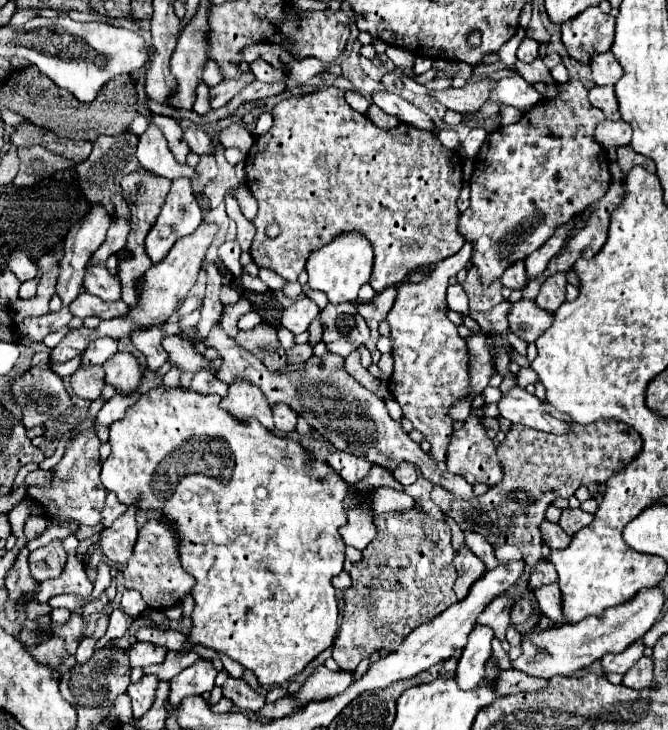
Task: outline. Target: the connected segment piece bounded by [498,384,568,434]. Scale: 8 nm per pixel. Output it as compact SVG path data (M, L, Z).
M514 384L508 392L502 392L502 398L498 402L500 416L510 420L512 424L530 426L534 430L550 432L550 434L564 434L568 430L568 424L550 416L542 402L530 394L528 390Z

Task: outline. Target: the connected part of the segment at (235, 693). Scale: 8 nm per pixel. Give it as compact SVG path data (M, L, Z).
M230 678L224 686L222 692L226 698L234 702L234 706L244 708L244 710L260 710L264 706L264 698L258 698L258 694L252 690L250 684L246 684L242 678Z

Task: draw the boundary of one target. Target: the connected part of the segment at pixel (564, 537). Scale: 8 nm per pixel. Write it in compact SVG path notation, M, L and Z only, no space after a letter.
M544 520L540 526L542 540L550 544L550 548L566 548L572 542L572 536L568 536L556 522Z

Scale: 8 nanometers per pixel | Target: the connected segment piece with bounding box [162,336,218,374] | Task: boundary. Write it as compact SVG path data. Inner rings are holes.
M166 336L162 340L164 350L168 352L170 362L174 362L178 368L188 370L188 372L200 372L200 370L208 370L212 374L218 372L218 368L212 366L212 360L204 358L204 354L200 354L194 344L190 340L184 340L182 336Z

